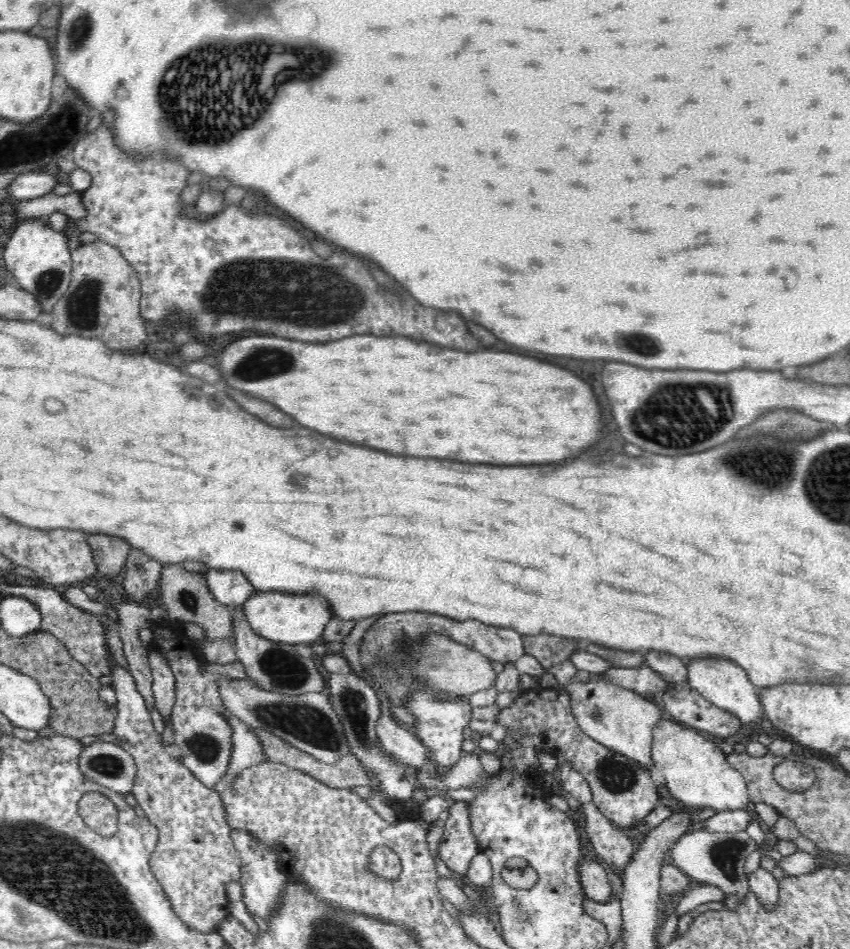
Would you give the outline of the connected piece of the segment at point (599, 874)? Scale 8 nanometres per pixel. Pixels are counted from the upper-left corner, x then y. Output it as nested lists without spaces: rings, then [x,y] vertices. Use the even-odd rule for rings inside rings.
[[[584,856],[580,860],[580,883],[587,898],[596,903],[607,904],[612,898],[612,886],[604,871],[605,865],[598,858]]]

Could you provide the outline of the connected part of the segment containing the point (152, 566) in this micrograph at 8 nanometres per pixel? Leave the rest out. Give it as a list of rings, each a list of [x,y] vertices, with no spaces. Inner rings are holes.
[[[131,549],[127,558],[126,571],[122,571],[123,588],[126,596],[141,602],[158,584],[164,565],[144,555],[140,549]]]

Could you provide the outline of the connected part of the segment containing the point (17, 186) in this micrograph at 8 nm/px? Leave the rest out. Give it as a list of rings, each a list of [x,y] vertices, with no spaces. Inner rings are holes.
[[[29,171],[23,175],[16,176],[16,180],[10,186],[3,187],[7,193],[16,200],[32,200],[46,196],[58,186],[58,180],[54,171]]]

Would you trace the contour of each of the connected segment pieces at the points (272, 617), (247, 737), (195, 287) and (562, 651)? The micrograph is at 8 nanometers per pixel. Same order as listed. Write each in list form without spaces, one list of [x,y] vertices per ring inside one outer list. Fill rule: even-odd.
[[[282,591],[255,592],[241,605],[248,625],[261,637],[288,644],[314,644],[332,620],[328,599],[318,593],[294,594]]]
[[[231,713],[226,714],[226,719],[232,725],[232,754],[227,774],[213,788],[219,794],[232,790],[238,774],[244,768],[250,768],[265,761],[264,749],[258,735]]]
[[[101,124],[80,139],[71,157],[77,168],[92,175],[92,184],[80,192],[86,216],[73,220],[76,228],[81,232],[97,234],[100,241],[118,248],[136,269],[141,283],[140,313],[150,326],[159,328],[165,317],[176,313],[190,316],[194,324],[190,322],[189,326],[202,334],[256,330],[302,342],[332,342],[352,334],[402,334],[410,340],[428,340],[432,344],[442,344],[442,348],[456,348],[460,352],[472,352],[478,348],[478,340],[468,332],[464,320],[456,312],[432,312],[432,308],[420,308],[420,304],[404,288],[400,288],[404,296],[384,290],[382,284],[372,278],[368,266],[348,254],[334,252],[328,256],[328,262],[324,262],[324,258],[312,251],[306,238],[284,218],[252,213],[243,209],[240,203],[229,204],[206,221],[194,218],[190,210],[184,214],[180,194],[187,185],[188,169],[178,159],[168,160],[160,153],[143,159],[128,157],[114,143],[114,133],[108,125]],[[240,318],[276,318],[286,322]]]
[[[523,635],[523,647],[526,653],[538,659],[548,670],[551,666],[568,660],[570,654],[583,648],[583,642],[556,635]]]

